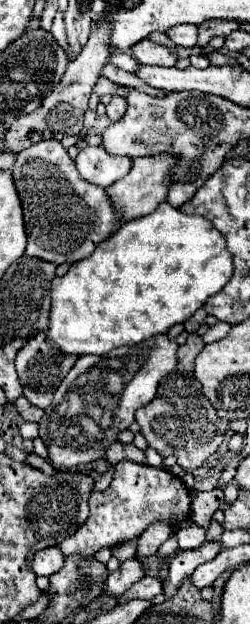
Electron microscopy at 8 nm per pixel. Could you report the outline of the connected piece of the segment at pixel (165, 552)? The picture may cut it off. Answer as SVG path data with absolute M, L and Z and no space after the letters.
M175 531L171 533L171 537L159 547L159 551L157 551L157 555L161 557L161 559L169 559L171 555L175 555L177 553L177 549L179 549L179 543L177 543L177 539L175 539Z

